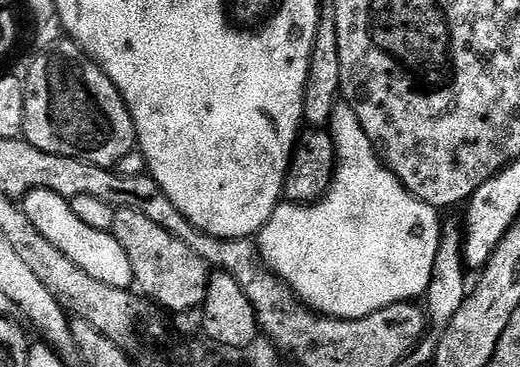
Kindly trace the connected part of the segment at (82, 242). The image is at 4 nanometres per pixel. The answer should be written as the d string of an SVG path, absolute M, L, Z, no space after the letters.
M37 189L23 197L21 206L29 221L37 225L41 237L57 245L57 249L61 249L61 253L65 253L65 257L69 257L73 265L81 265L81 269L85 269L89 277L97 277L97 281L105 281L105 285L124 289L134 284L133 265L122 243L111 231L98 231L93 229L93 225L85 225L85 221L81 221L81 217L77 217L77 213L71 208L68 199L49 189Z

